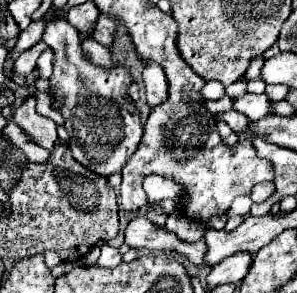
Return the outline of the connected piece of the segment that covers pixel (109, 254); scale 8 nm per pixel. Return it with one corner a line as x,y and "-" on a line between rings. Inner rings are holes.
103,245
101,247
101,255
99,255
99,259
97,259
97,265
99,267
115,267
119,261
123,261
121,259
121,255
119,255
119,251
115,249
115,247
111,247
111,245

